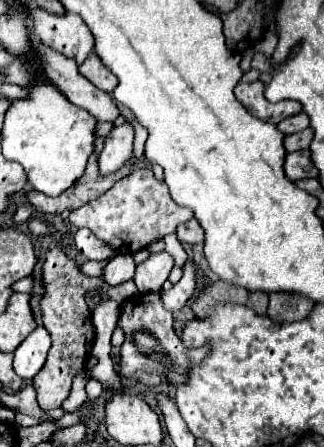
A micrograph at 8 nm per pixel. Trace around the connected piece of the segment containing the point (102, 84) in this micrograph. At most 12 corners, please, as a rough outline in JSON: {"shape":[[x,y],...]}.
{"shape":[[91,53],[79,67],[101,91],[111,93],[117,77]]}

